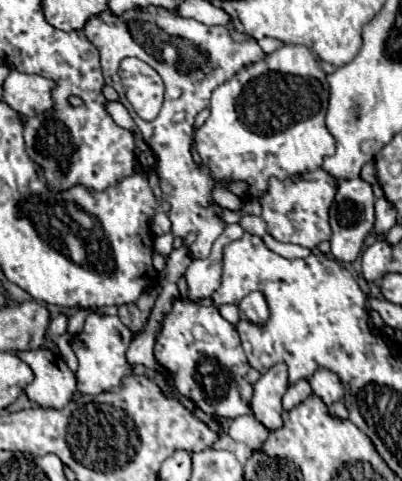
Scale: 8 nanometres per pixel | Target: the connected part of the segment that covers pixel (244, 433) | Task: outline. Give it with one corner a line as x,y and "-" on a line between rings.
252,413
236,417
230,423
228,433
234,441
244,441
246,443
246,445
239,443
235,450
235,456
243,457
243,460
240,461
246,461
253,449
258,451
262,447
262,443
266,441
266,437
268,437
268,429
264,425
258,425
258,419

